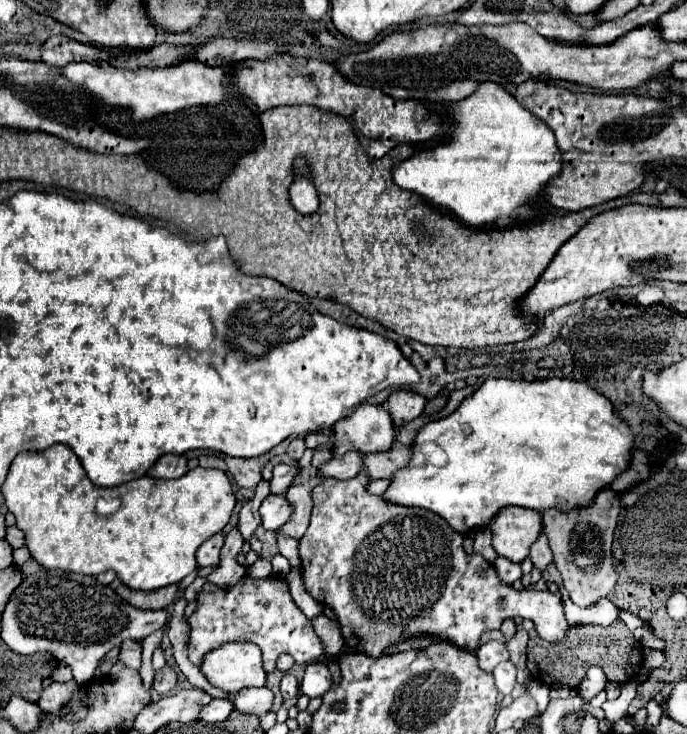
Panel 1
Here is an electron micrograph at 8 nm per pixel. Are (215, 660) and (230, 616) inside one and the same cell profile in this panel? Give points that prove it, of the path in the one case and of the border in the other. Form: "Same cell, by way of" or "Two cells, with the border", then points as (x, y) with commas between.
Two cells, with the border (199, 666), (202, 662), (202, 657), (207, 652), (221, 647), (222, 643), (251, 641), (260, 647), (263, 666), (268, 671)

